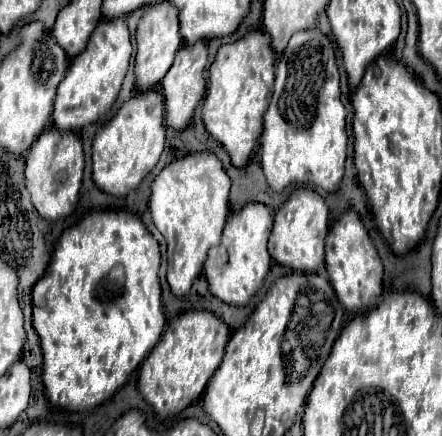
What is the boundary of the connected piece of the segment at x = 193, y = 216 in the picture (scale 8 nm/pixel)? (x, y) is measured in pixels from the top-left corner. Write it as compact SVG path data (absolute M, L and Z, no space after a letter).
M205 150L173 160L151 184L151 216L157 230L167 242L169 272L167 282L175 296L185 296L193 280L201 274L209 248L221 240L221 232L229 214L231 180L221 160Z

